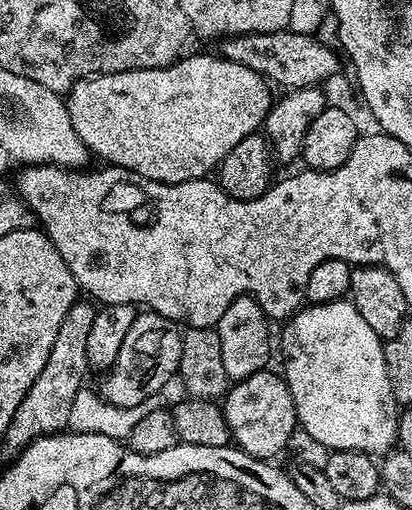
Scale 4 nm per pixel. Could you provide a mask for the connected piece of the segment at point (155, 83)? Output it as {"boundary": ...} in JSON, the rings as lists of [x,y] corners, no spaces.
{"boundary":[[[214,53],[214,55],[188,55],[179,58],[178,62],[171,63],[168,67],[155,67],[152,70],[117,71],[114,74],[81,79],[73,85],[66,97],[69,116],[72,117],[77,135],[97,158],[99,156],[103,162],[111,166],[126,168],[130,172],[161,183],[183,183],[189,179],[204,179],[217,168],[225,155],[232,153],[232,149],[236,149],[236,145],[240,145],[240,141],[244,141],[244,137],[255,134],[265,124],[266,115],[272,106],[272,98],[270,99],[272,87],[265,77],[256,73],[256,69],[248,69],[248,65],[228,61],[218,53]]]}

